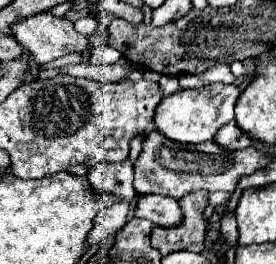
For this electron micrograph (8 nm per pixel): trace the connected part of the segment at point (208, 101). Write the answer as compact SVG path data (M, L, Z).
M212 83L202 89L180 89L160 101L156 107L156 127L166 137L178 141L178 143L204 143L212 141L218 129L234 119L234 103L238 99L240 91L236 85L224 85L224 83Z

